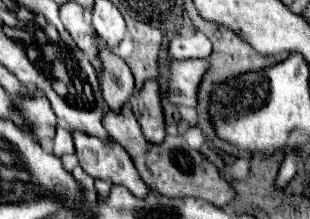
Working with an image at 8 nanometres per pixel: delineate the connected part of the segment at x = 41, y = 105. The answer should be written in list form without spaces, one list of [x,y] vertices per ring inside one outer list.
[[[32,89],[32,95],[20,103],[20,109],[24,109],[24,115],[34,127],[34,139],[50,141],[56,129],[56,115],[52,113],[52,107],[44,99],[44,95]]]

